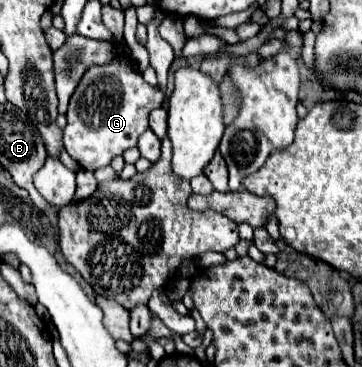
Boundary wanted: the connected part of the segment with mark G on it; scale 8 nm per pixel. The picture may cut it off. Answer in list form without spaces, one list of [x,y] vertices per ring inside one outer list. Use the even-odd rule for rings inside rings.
[[[116,57],[108,65],[92,65],[82,75],[68,107],[68,125],[64,127],[64,149],[80,167],[96,171],[110,165],[116,155],[136,147],[138,137],[148,129],[148,115],[160,107],[164,95],[158,87],[148,85],[132,59]]]

